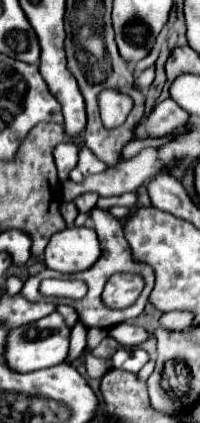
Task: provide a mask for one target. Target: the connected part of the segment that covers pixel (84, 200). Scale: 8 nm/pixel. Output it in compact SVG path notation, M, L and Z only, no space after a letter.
M83 193L83 195L79 195L79 197L75 199L75 205L77 205L77 209L79 209L81 213L89 213L89 211L95 207L97 199L99 199L97 193Z

